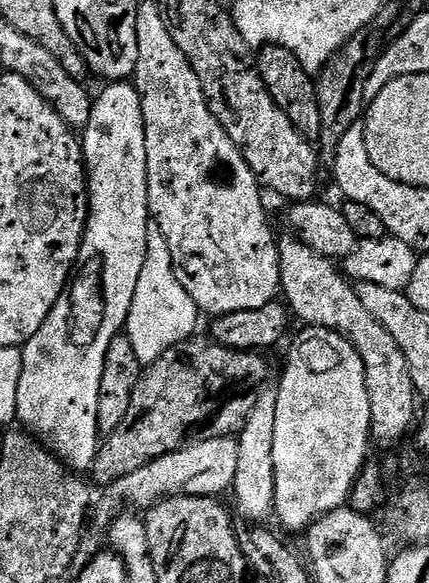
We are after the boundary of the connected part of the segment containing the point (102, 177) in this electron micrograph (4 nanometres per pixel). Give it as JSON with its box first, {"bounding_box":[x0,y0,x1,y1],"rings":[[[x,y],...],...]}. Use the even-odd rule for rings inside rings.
{"bounding_box":[16,80,151,472],"rings":[[[129,80],[111,82],[102,87],[101,95],[93,98],[91,120],[79,138],[81,152],[85,156],[85,177],[89,180],[89,219],[77,264],[69,285],[59,300],[55,300],[55,308],[51,308],[47,320],[43,320],[43,328],[31,336],[19,354],[16,421],[21,421],[20,425],[28,433],[74,472],[88,471],[97,455],[99,380],[103,380],[103,360],[107,360],[111,340],[126,329],[129,321],[131,300],[135,300],[143,260],[147,260],[147,240],[151,229],[147,192],[147,132],[141,97],[136,85]]]}

